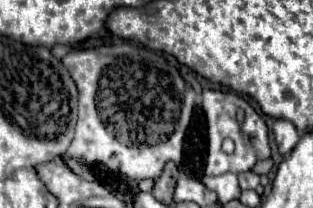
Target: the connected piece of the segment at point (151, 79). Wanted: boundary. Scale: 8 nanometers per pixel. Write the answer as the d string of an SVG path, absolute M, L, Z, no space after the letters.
M122 42L90 50L71 51L62 58L62 62L70 70L80 92L76 134L70 148L66 150L66 158L76 156L88 164L106 164L112 172L122 172L136 182L146 178L156 180L162 174L164 164L170 160L180 164L182 140L192 118L196 92L180 76L174 56Z

